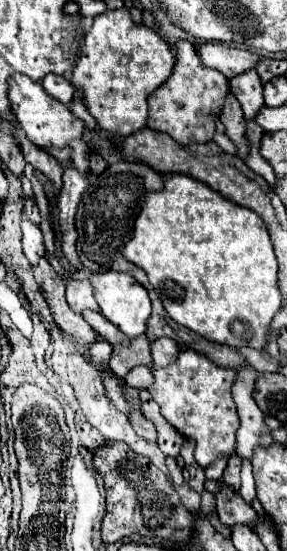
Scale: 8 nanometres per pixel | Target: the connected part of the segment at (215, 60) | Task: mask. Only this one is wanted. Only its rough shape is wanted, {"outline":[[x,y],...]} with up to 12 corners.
{"outline":[[217,41],[195,45],[203,67],[231,79],[259,63]]}

